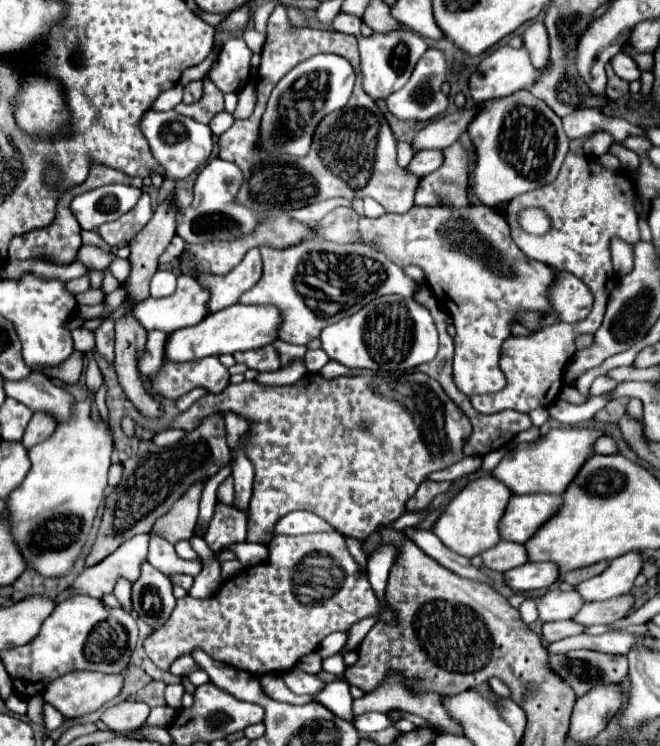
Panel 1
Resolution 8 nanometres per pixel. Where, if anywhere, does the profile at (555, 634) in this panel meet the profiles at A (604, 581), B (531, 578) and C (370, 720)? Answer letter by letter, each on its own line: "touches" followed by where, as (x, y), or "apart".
A: apart
B: apart
C: apart

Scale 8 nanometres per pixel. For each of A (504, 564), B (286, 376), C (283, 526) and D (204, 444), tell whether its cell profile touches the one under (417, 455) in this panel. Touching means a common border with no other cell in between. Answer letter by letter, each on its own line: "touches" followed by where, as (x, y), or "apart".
A: apart
B: touches (280, 385)
C: touches (304, 510)
D: touches (203, 418)

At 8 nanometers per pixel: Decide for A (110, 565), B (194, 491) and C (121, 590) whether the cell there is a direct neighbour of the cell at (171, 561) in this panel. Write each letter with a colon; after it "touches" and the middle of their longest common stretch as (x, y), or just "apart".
A: touches (148, 546)
B: touches (163, 537)
C: apart

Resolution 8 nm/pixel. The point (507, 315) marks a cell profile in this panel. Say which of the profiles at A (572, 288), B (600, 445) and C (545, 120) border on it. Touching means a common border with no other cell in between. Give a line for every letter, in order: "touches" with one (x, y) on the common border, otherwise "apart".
A: touches (548, 299)
B: apart
C: touches (488, 205)

